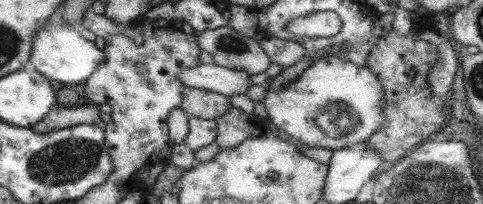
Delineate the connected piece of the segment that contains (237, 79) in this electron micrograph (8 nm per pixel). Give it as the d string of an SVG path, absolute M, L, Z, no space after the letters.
M204 63L182 70L181 81L185 87L215 91L226 97L246 94L250 83L248 73L244 71Z

